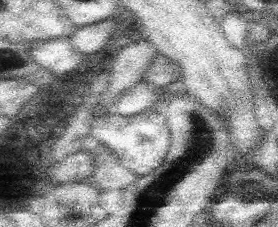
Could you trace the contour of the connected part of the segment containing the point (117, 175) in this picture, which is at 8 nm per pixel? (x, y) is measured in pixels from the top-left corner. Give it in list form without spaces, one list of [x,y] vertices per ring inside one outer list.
[[[91,135],[83,139],[82,149],[93,153],[94,169],[89,182],[99,187],[102,193],[113,189],[123,191],[128,185],[140,179],[131,169],[121,165],[113,149],[103,146]]]

